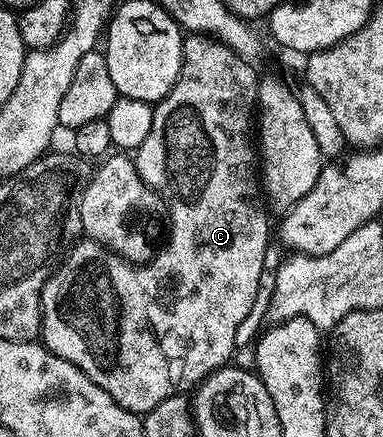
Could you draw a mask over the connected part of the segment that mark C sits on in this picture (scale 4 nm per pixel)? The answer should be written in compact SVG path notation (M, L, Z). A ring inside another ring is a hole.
M189 33L184 36L181 45L181 58L181 72L177 78L177 84L160 103L154 106L151 131L147 133L147 139L143 141L143 145L139 145L135 152L139 177L144 179L149 187L157 188L167 204L167 215L171 220L167 227L167 242L148 263L134 265L126 259L120 259L116 253L108 251L106 247L101 246L94 239L82 238L82 243L75 244L70 249L69 256L65 260L62 258L56 264L53 274L49 276L41 290L40 342L52 355L58 355L71 361L71 365L75 365L83 374L91 377L91 381L95 381L95 385L99 385L107 393L111 393L111 397L115 397L115 401L119 405L123 405L123 409L129 410L133 407L133 412L140 415L149 412L149 403L157 406L172 395L188 392L188 387L190 389L196 388L208 375L212 375L214 371L218 371L220 367L226 366L232 360L229 358L232 357L233 351L237 347L235 331L243 323L248 310L252 307L252 302L255 301L256 291L260 285L260 275L266 270L265 252L271 247L271 243L269 243L270 212L267 210L267 203L263 198L263 183L259 178L259 151L255 146L254 136L251 134L251 128L255 123L257 84L259 82L259 75L253 72L254 64L239 53L232 51L221 40L214 39L212 35L198 33ZM141 319L145 323L149 321L149 325L133 329L141 323Z

